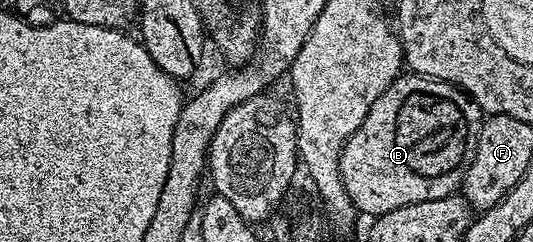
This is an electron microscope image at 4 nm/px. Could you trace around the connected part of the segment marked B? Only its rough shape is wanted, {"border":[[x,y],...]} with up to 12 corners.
{"border":[[413,72],[340,156],[359,215],[451,197],[483,121]]}

